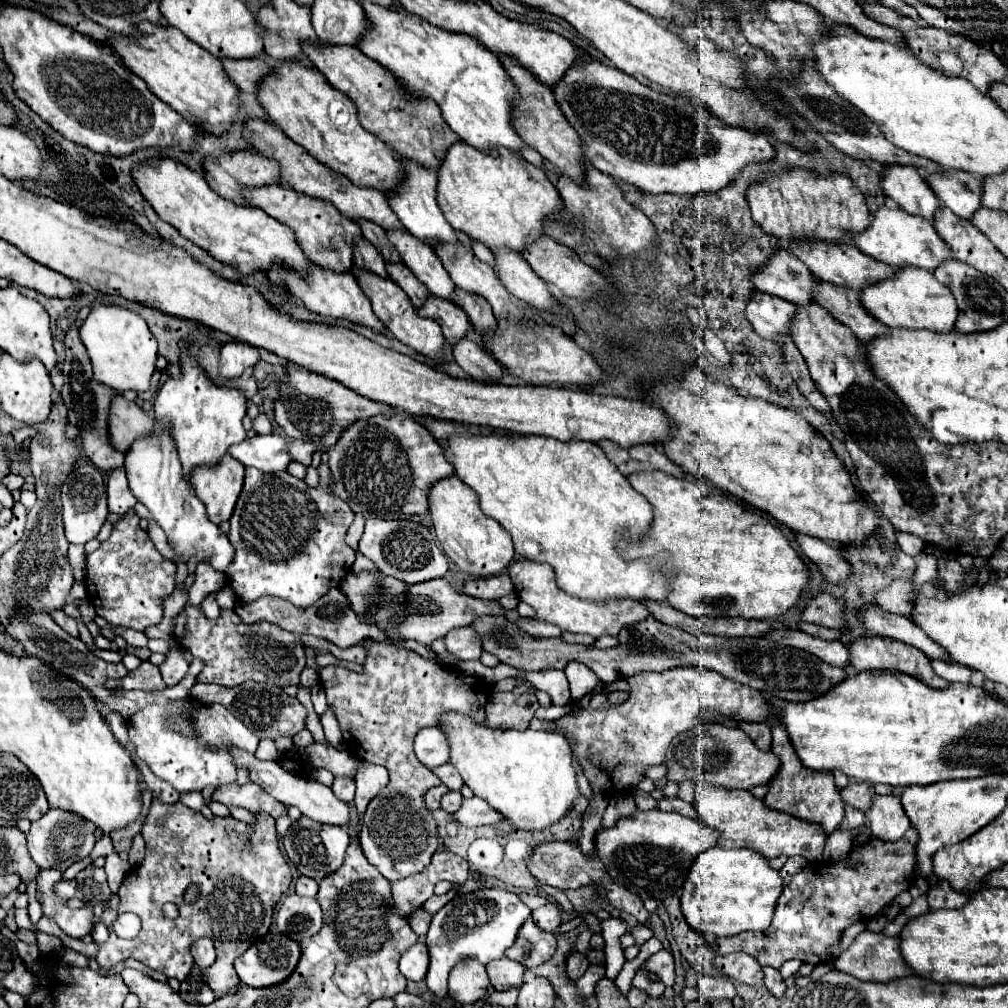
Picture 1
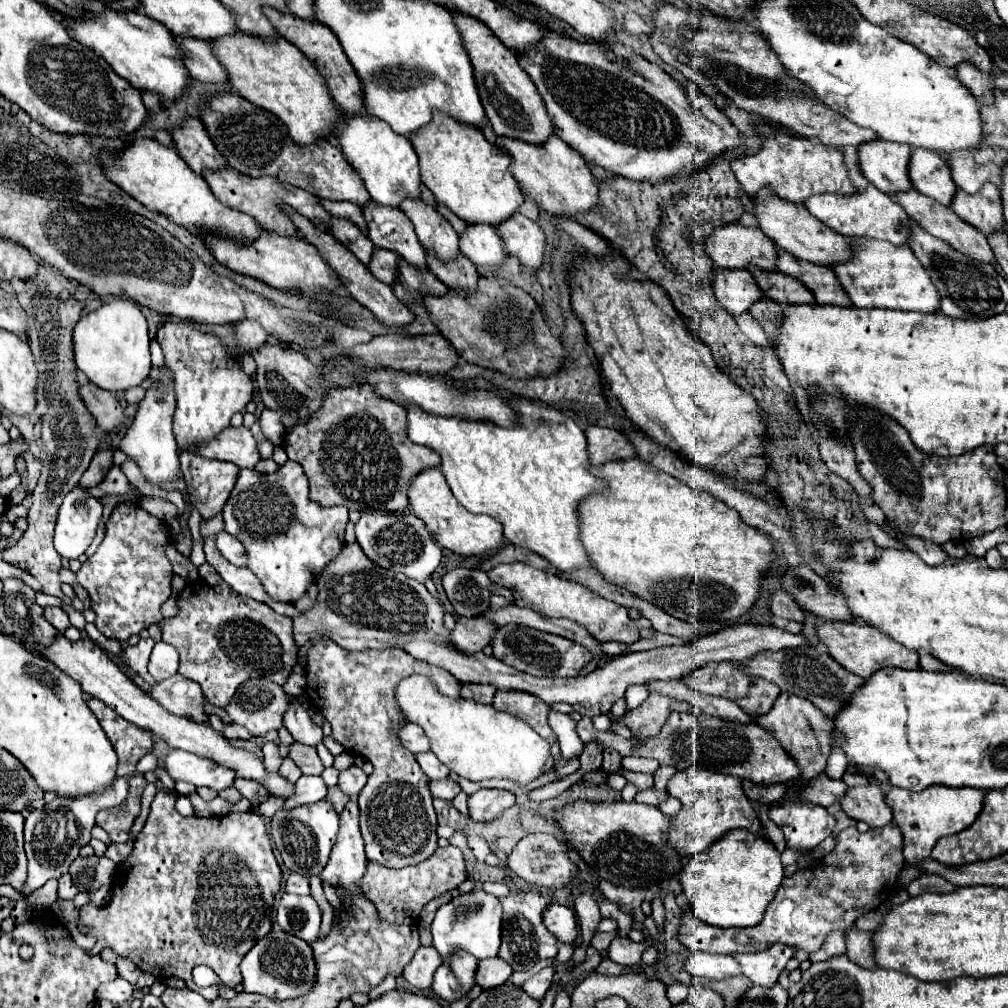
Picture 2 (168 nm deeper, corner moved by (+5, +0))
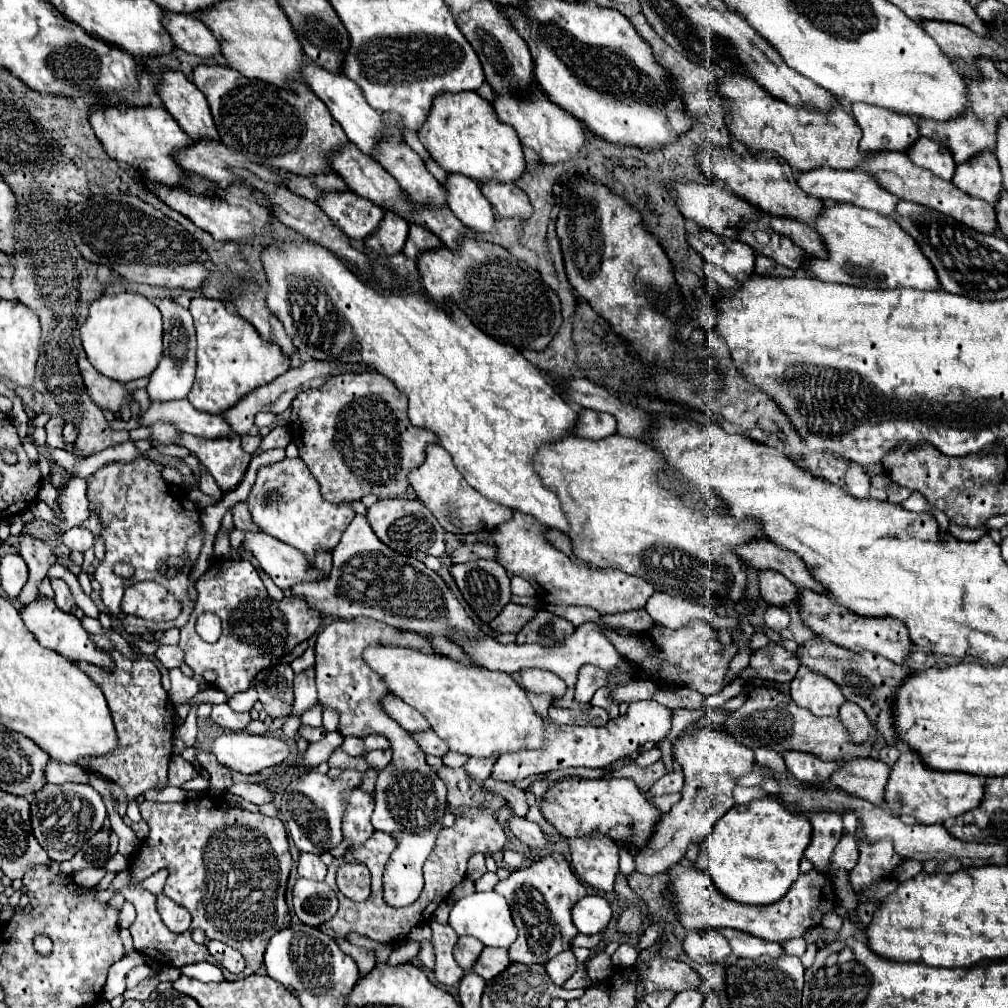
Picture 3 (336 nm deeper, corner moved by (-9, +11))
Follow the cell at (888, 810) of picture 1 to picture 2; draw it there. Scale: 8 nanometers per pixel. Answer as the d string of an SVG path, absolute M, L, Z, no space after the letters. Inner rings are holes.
M874 783L866 787L846 789L840 805L848 817L854 821L864 821L872 829L892 823L892 813L888 813L888 805L884 803L884 793Z

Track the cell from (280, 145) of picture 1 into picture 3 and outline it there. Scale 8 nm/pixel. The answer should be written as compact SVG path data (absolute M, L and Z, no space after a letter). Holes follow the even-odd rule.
M198 66L194 68L192 82L208 98L220 140L242 152L250 162L298 176L334 172L330 154L344 148L348 136L308 86L298 84L294 92L286 92L266 82L244 78L226 66Z

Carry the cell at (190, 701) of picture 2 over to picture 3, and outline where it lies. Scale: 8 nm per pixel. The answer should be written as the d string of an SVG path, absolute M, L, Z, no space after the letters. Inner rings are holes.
M214 704L212 706L212 714L210 718L222 726L222 728L228 728L228 730L244 730L248 726L248 722L252 720L250 718L250 712L234 712L228 704Z

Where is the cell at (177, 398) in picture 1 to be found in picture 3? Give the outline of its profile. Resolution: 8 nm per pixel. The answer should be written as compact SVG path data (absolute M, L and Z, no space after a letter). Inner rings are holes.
M198 296L190 302L190 314L194 318L198 338L198 366L188 400L196 410L224 414L252 390L270 384L290 368L290 358L286 358L276 344L262 340L252 324L242 320L238 314L228 312L220 300Z

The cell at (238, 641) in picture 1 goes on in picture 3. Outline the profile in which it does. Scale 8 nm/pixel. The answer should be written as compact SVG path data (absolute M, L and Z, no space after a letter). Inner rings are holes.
M248 560L212 562L208 570L196 580L198 602L186 626L180 628L178 646L184 650L184 662L200 674L206 684L234 696L250 688L256 672L278 664L300 642L308 640L320 626L320 616L302 598L284 596L280 602L268 596L262 578ZM212 612L222 620L222 638L216 644L204 642L196 632L196 618Z

